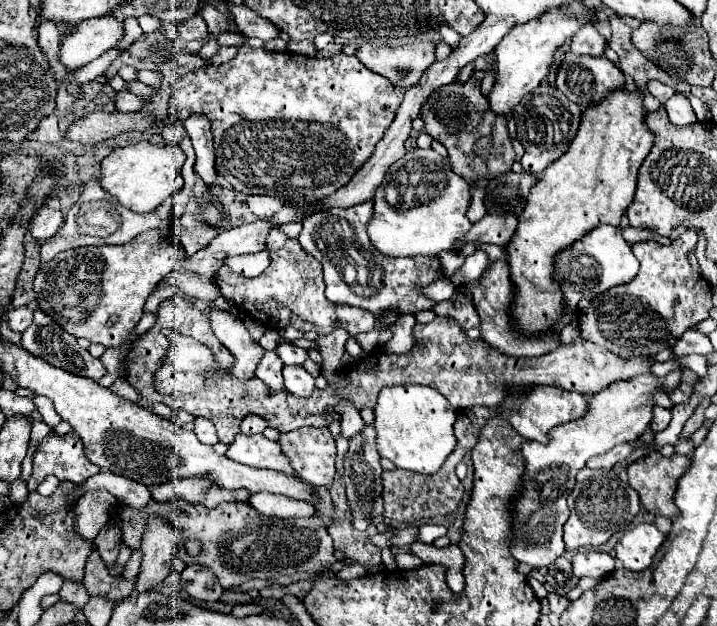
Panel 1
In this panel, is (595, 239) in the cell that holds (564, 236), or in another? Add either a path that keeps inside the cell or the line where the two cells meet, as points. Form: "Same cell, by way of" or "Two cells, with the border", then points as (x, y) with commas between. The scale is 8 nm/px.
Two cells, with the border (553, 274), (555, 257), (564, 248), (569, 248), (576, 240), (581, 240), (583, 235), (586, 235), (592, 228), (599, 225), (620, 225)

